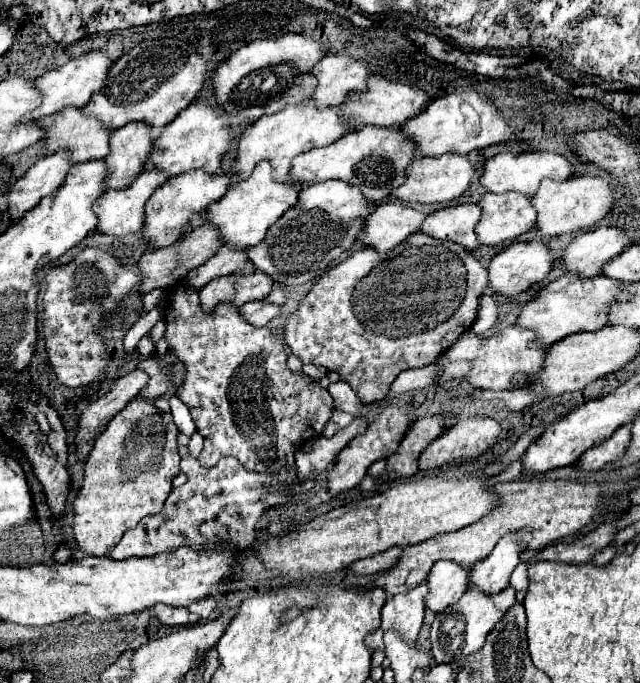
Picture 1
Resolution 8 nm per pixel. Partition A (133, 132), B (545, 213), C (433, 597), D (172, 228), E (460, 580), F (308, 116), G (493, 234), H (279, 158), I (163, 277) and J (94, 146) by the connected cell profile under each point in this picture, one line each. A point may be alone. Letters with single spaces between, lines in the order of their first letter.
A
B
C E
D
F H
G
I
J

